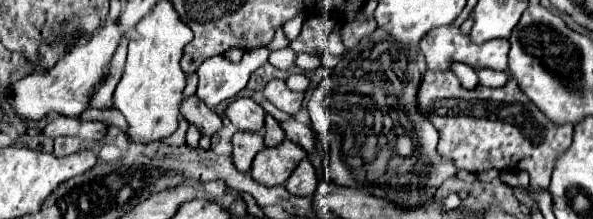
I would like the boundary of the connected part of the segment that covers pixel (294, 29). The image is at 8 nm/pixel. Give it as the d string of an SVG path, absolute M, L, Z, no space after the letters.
M296 16L296 18L292 18L290 22L284 22L284 24L282 24L284 36L286 36L290 42L296 40L298 34L300 34L300 30L302 30L302 24L304 24L304 16Z

